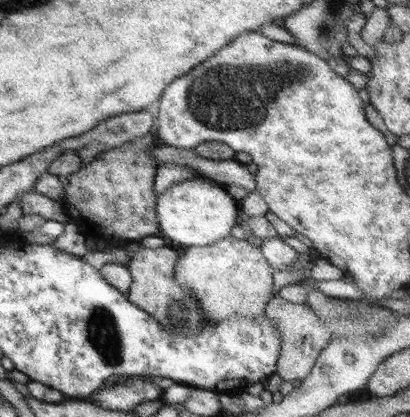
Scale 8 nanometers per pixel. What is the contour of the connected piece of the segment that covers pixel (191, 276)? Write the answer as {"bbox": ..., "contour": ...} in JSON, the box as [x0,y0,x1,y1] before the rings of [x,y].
{"bbox":[175,235,273,324],"contour":[[[229,235],[209,246],[180,249],[175,264],[175,282],[198,304],[202,324],[230,318],[256,318],[266,312],[273,292],[273,270],[258,246]]]}

